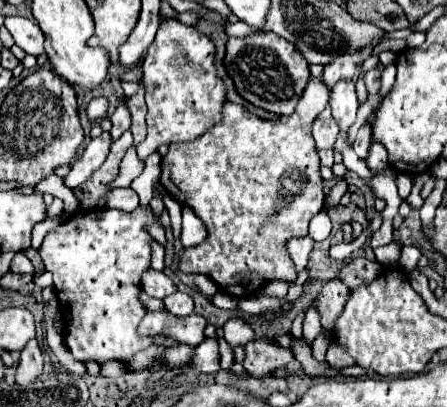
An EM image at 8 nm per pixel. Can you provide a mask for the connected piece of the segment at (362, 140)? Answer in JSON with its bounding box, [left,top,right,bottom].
[354,121,372,159]

